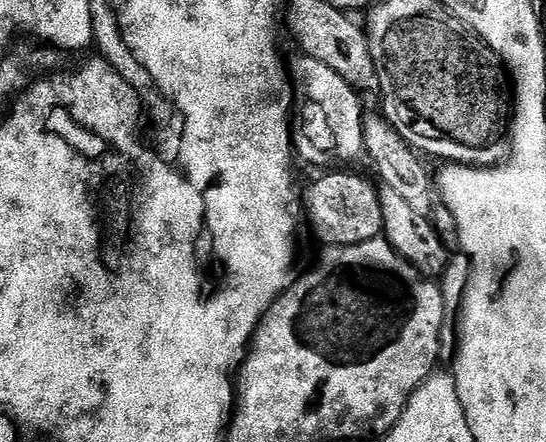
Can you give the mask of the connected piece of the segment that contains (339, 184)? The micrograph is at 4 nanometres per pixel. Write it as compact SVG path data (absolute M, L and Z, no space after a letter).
M334 169L323 175L326 176L316 180L306 191L306 219L319 244L343 247L379 238L383 234L379 190L364 176L353 175L350 169Z

